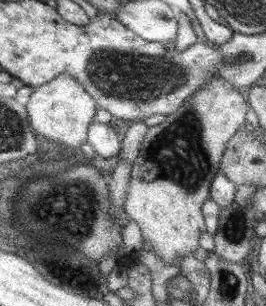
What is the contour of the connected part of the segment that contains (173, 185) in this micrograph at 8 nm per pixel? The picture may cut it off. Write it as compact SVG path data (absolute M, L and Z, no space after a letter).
M212 76L182 107L167 115L161 123L148 127L138 155L131 162L130 179L122 209L138 224L141 237L151 243L152 252L160 256L163 264L175 264L178 267L180 258L193 253L198 247L198 236L206 230L201 205L210 196L210 184L220 170L226 144L245 122L249 106L243 104L243 96L233 90L229 81L220 76Z

